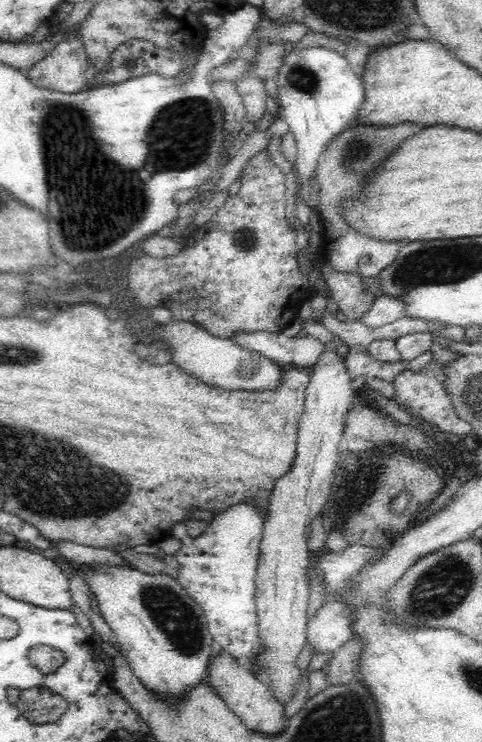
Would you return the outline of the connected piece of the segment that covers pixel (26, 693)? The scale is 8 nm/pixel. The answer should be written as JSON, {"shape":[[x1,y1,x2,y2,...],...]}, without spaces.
{"shape":[[33,686,21,690,16,708,28,721,36,724,56,722,68,708,68,701,48,687]]}

